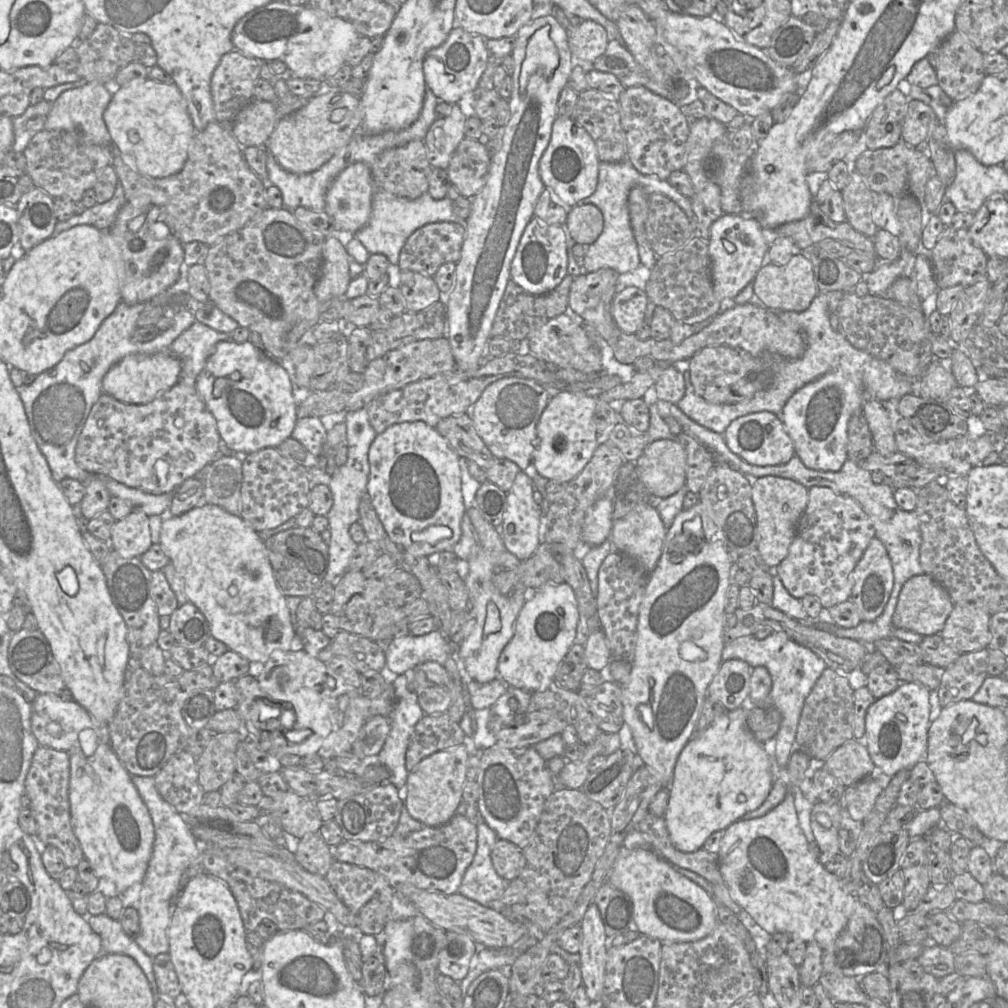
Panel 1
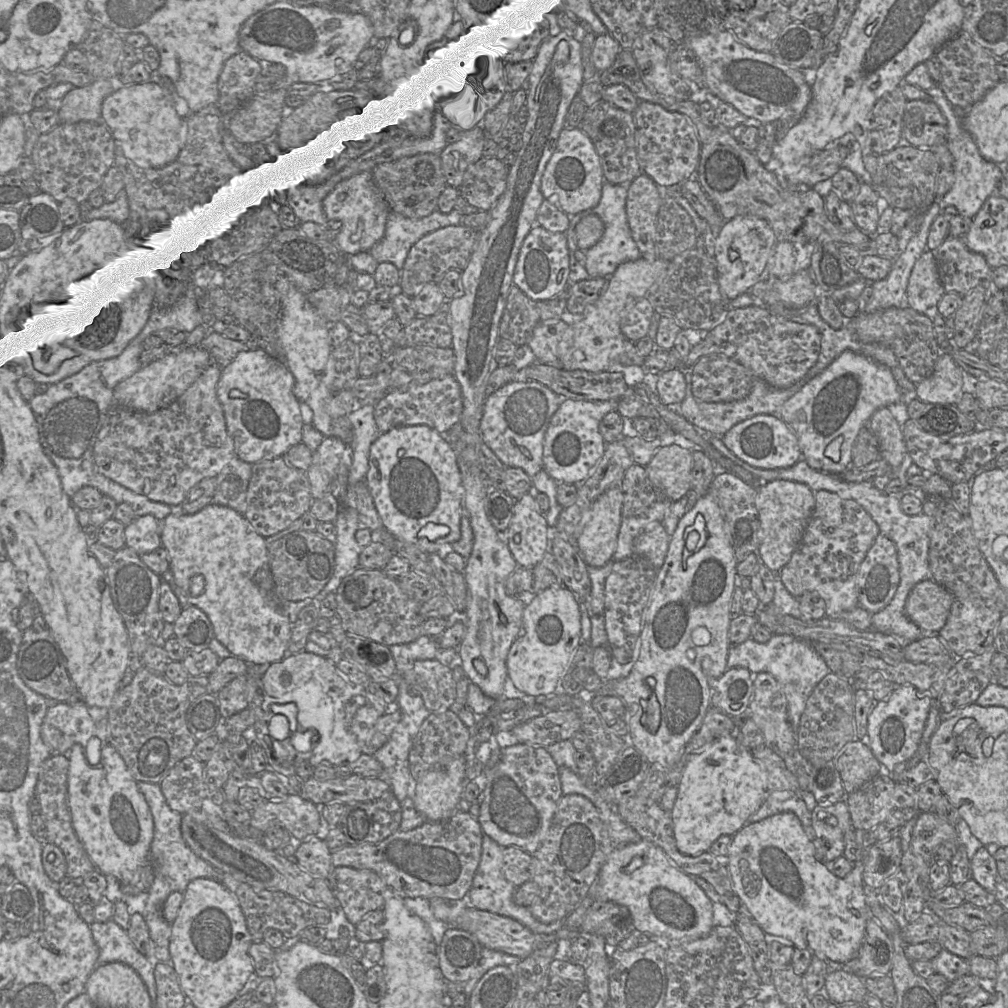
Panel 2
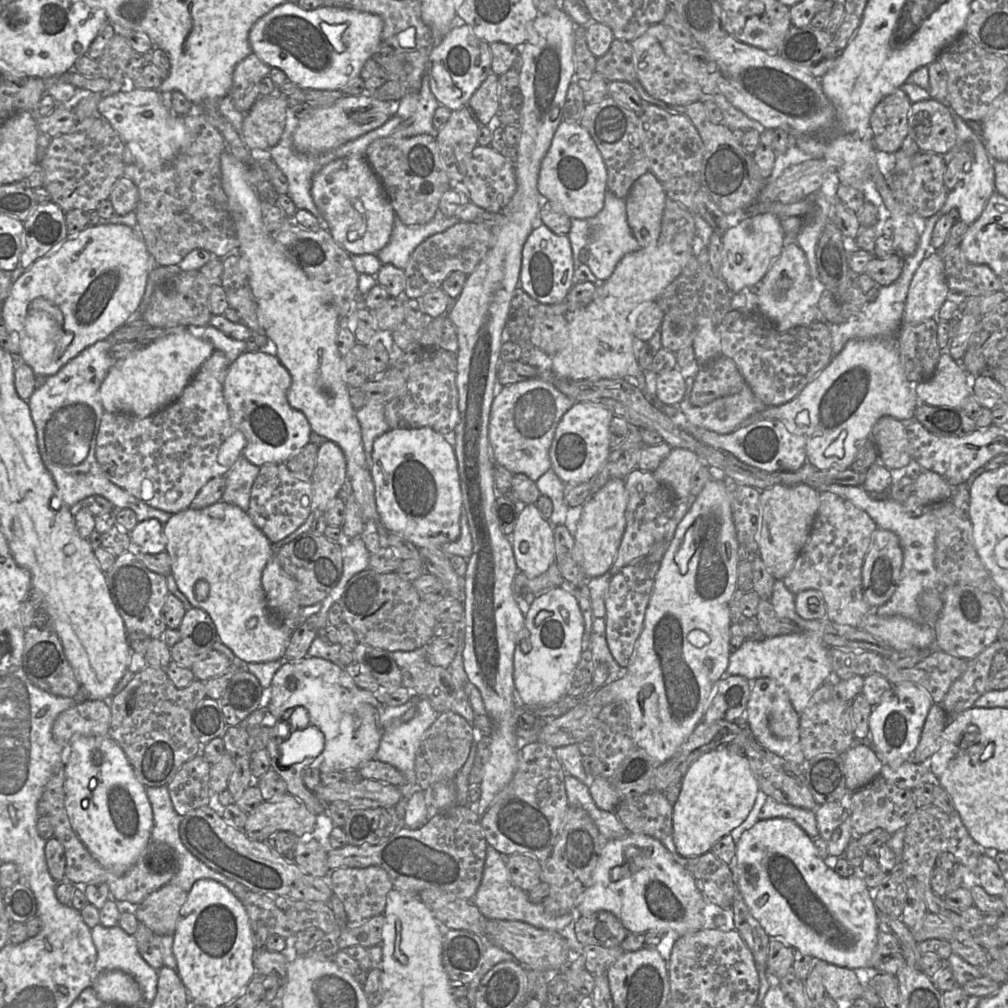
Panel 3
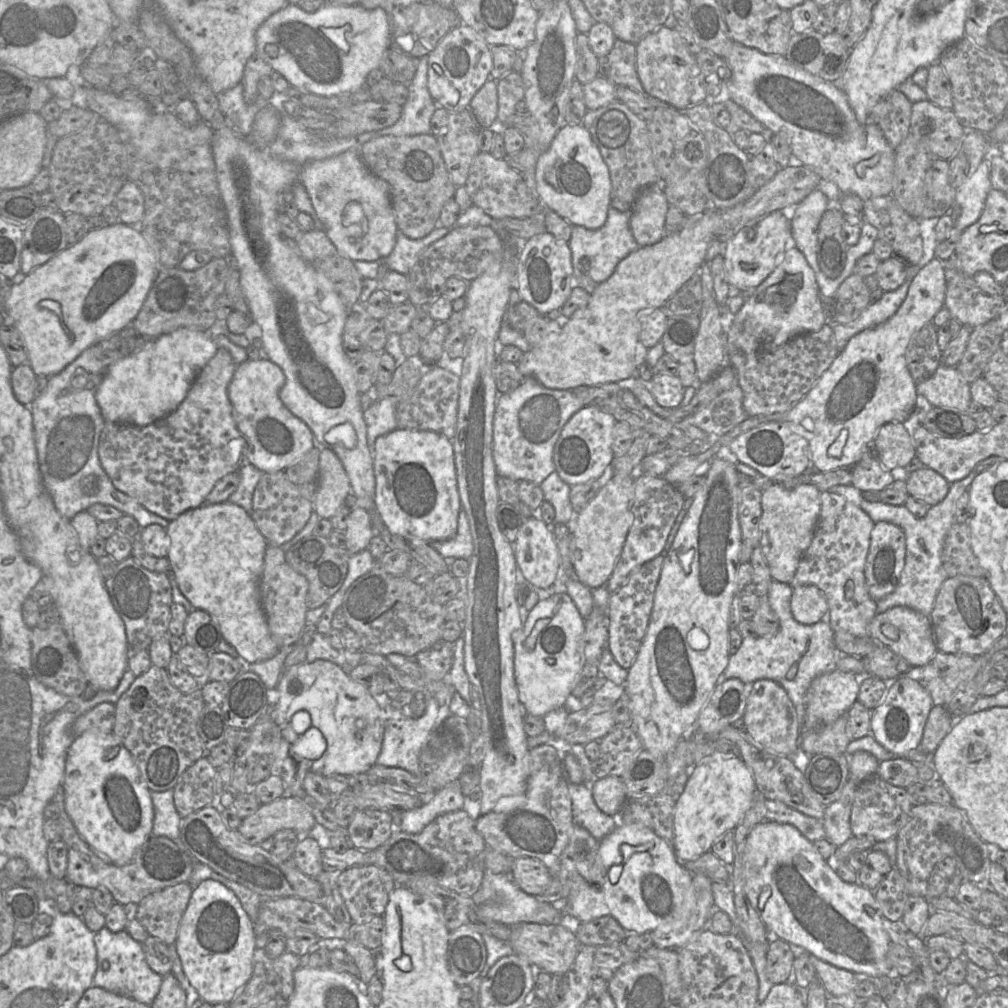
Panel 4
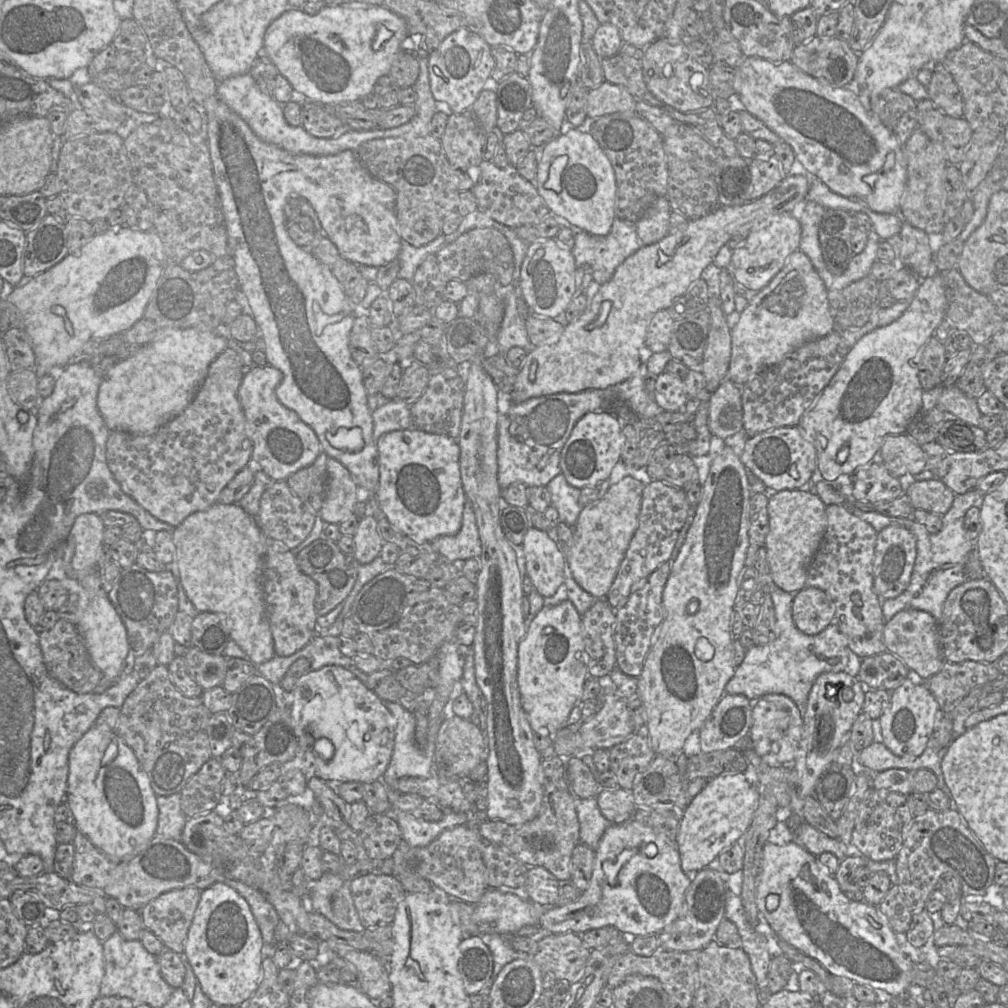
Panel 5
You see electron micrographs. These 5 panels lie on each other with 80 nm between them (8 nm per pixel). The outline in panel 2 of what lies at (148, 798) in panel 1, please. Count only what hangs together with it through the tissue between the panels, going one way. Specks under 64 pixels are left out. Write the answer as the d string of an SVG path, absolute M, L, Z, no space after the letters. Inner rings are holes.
M139 781L137 786L145 797L154 821L154 835L149 855L149 862L154 872L154 881L148 890L148 898L141 915L148 926L152 940L153 962L170 963L169 944L172 924L168 923L162 916L163 905L167 897L175 891L184 893L188 884L196 878L218 880L219 871L198 857L187 846L181 834L182 815L168 806L159 784Z

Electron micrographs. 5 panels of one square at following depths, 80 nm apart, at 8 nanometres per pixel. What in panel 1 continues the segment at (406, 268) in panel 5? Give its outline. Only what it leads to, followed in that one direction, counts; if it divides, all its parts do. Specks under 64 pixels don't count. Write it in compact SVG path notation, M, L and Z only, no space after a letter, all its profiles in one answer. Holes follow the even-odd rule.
M376 187L370 218L354 236L370 254L383 254L391 264L398 265L400 252L408 237L418 228L435 222L464 224L465 220L454 213L454 201L448 197L435 200L429 193L424 193L417 199L410 200Z

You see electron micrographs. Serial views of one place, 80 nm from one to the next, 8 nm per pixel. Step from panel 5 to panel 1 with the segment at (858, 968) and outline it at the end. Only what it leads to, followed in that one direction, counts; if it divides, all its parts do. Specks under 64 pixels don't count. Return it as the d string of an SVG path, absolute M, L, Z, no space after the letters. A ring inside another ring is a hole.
M797 748L791 751L786 765L786 785L788 792L783 801L764 816L750 819L737 820L728 826L720 841L718 852L719 871L729 889L733 900L757 923L757 925L769 934L784 933L790 939L801 940L805 943L814 941L822 949L832 945L839 934L845 928L849 917L853 912L855 895L851 874L857 874L861 867L863 855L869 841L879 830L891 808L896 805L897 795L902 783L909 778L910 772L899 770L893 775L877 797L874 807L862 822L862 831L855 851L849 857L851 873L845 878L837 878L829 873L825 866L816 860L811 854L808 841L801 830L797 812L794 806L794 798L791 788L799 786L804 777L805 770L809 766L810 757Z

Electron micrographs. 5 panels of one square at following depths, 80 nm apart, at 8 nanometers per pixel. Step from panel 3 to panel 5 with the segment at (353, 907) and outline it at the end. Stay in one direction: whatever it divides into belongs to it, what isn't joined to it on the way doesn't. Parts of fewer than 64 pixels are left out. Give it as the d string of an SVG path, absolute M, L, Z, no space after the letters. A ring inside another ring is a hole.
M392 874L362 875L351 880L349 888L360 922L365 928L391 924L398 904L407 894L400 881Z

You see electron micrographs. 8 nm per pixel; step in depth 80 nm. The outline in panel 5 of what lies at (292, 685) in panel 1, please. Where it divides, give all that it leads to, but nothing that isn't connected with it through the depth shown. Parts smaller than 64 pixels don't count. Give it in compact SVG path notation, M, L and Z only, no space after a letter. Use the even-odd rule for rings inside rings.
M327 665L319 670L311 670L300 677L291 692L293 694L290 708L292 728L300 749L311 750L317 777L333 784L372 783L383 777L394 749L396 720L371 689L347 669L337 665ZM319 738L327 738L332 742L334 746L332 758L323 759L314 752L314 742Z

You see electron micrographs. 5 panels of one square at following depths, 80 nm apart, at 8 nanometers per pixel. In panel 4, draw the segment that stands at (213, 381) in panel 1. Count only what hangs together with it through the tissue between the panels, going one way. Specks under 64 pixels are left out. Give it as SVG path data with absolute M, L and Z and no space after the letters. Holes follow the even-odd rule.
M249 358L237 365L228 386L234 418L248 442L245 461L262 472L284 471L315 447L310 428L287 409L279 397L279 391L285 381L283 370L271 360Z

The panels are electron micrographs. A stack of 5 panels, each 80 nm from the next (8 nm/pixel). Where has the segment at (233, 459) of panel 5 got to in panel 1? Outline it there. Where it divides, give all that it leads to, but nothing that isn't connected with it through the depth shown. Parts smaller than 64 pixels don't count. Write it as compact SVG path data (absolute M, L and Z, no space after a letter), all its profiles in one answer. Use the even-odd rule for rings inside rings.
M195 322L183 332L180 340L185 339L187 341L183 346L190 348L191 353L190 356L184 355L181 378L153 401L145 404L127 404L102 392L93 405L77 442L75 459L82 469L91 475L110 478L128 487L160 495L174 492L185 480L195 477L220 455L222 439L217 422L198 391L197 379L217 343L232 341L232 338L229 334Z

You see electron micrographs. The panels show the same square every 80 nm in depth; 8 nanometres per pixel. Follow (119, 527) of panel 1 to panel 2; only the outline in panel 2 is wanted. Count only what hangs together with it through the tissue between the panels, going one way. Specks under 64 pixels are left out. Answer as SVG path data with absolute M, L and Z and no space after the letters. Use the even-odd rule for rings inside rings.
M151 516L135 517L124 528L125 546L143 555L162 546L158 521Z

